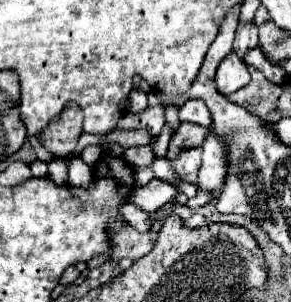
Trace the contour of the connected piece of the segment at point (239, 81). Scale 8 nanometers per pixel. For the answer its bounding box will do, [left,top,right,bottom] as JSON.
[215,52,251,96]

